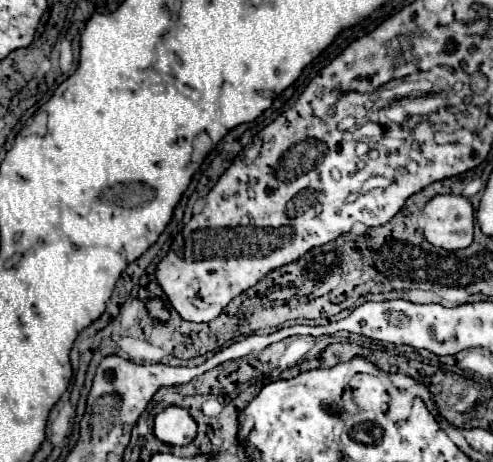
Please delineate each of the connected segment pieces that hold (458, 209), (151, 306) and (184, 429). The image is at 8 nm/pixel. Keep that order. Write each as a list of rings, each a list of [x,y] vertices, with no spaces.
[[[433,196],[423,210],[425,238],[445,250],[461,250],[473,242],[473,208],[463,196]]]
[[[147,300],[147,310],[151,312],[151,316],[153,318],[157,318],[157,320],[161,320],[161,322],[165,322],[167,320],[167,310],[163,308],[163,302],[161,300]]]
[[[169,406],[155,416],[153,432],[157,440],[171,446],[185,446],[197,434],[197,424],[185,408]]]

